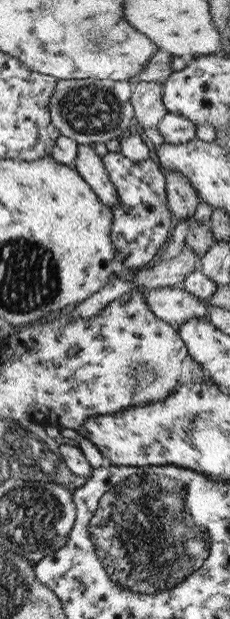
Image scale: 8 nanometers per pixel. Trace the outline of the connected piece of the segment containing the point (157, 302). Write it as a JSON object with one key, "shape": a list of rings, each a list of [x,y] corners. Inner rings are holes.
{"shape":[[[180,286],[149,288],[144,293],[144,302],[158,319],[179,327],[189,319],[208,319],[206,302],[187,293]]]}

